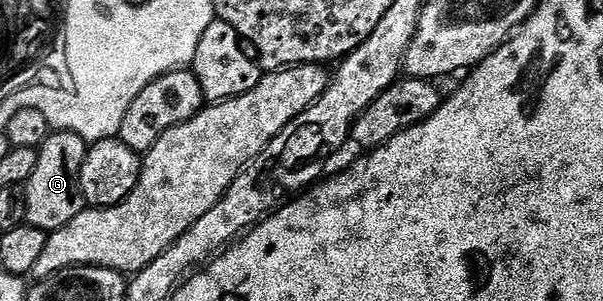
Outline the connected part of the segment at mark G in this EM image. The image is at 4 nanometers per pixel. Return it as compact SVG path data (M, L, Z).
M54 130L48 140L44 140L44 144L38 147L36 172L32 172L24 187L28 204L26 221L29 225L47 232L59 230L82 211L84 203L80 188L80 168L84 164L87 149L88 143L79 134L67 130Z

